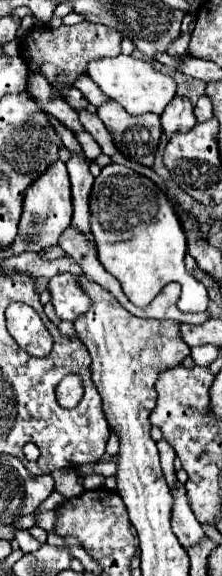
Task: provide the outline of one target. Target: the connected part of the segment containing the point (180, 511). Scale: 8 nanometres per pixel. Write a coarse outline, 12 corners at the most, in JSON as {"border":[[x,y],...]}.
{"border":[[177,485],[171,525],[183,549],[205,539],[185,487]]}

